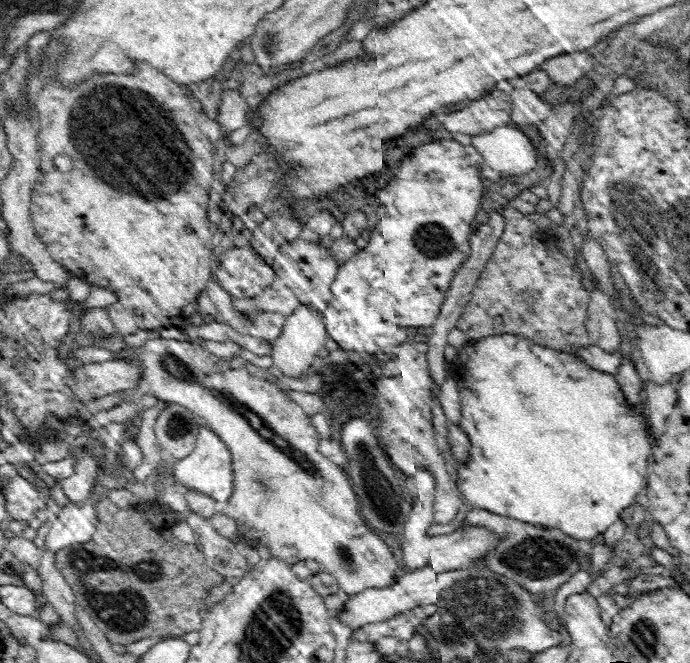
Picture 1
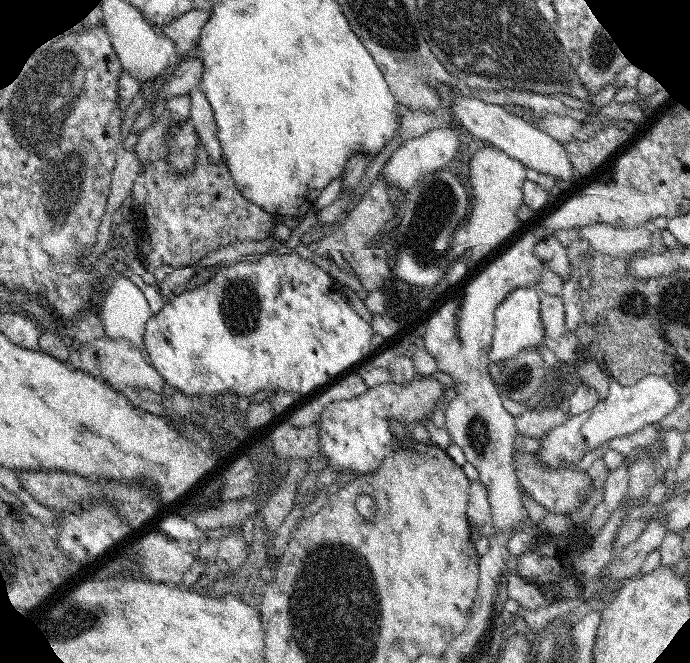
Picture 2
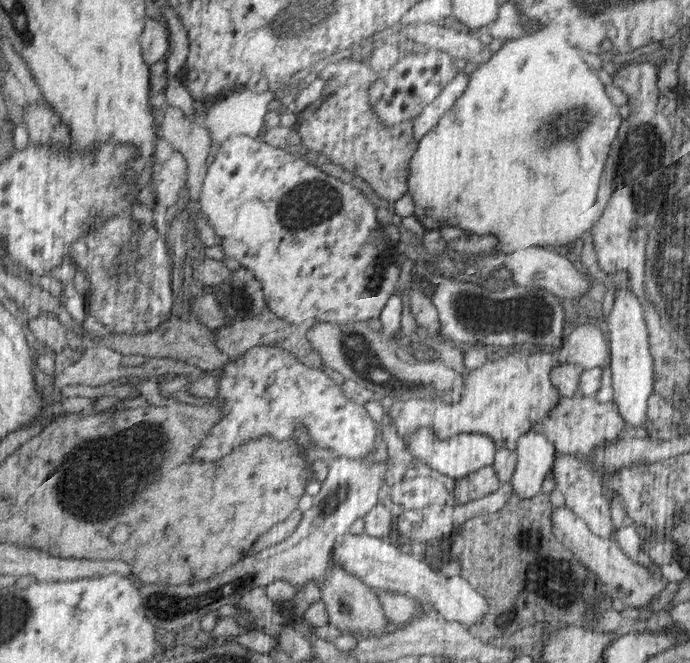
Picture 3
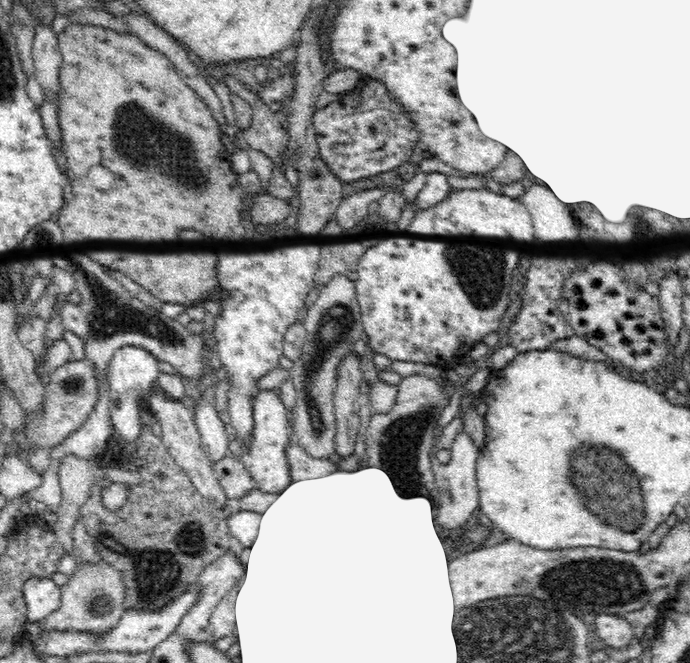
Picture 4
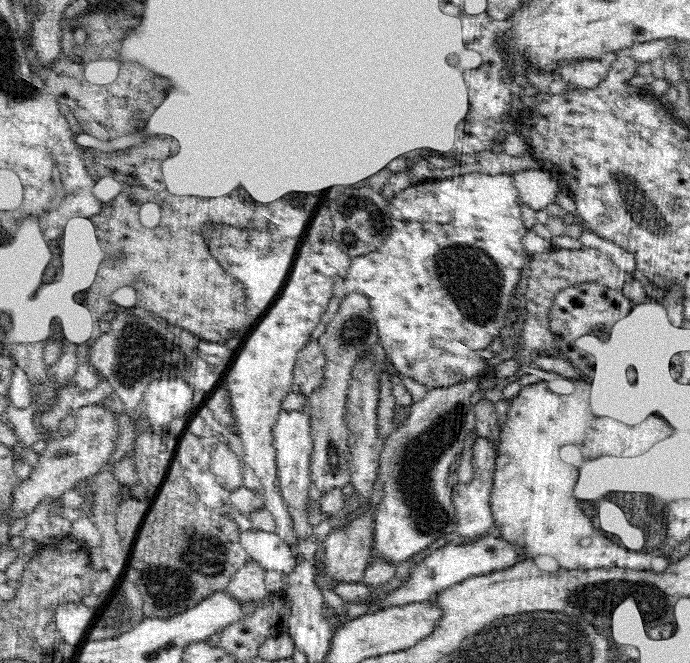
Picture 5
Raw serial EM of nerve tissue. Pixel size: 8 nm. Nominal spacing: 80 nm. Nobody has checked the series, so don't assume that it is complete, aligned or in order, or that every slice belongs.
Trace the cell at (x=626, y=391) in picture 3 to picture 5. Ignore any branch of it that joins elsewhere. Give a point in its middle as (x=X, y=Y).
(x=396, y=630)

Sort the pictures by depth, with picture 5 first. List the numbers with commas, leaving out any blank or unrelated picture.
5, 4, 3, 2, 1

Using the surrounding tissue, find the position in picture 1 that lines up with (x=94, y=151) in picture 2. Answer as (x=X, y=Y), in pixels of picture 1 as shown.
(x=646, y=258)

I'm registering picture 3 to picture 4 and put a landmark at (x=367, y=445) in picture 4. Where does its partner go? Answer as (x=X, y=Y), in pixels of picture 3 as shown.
(x=478, y=334)

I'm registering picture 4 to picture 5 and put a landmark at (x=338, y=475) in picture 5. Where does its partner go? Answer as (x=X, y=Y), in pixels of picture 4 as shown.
(x=333, y=461)

